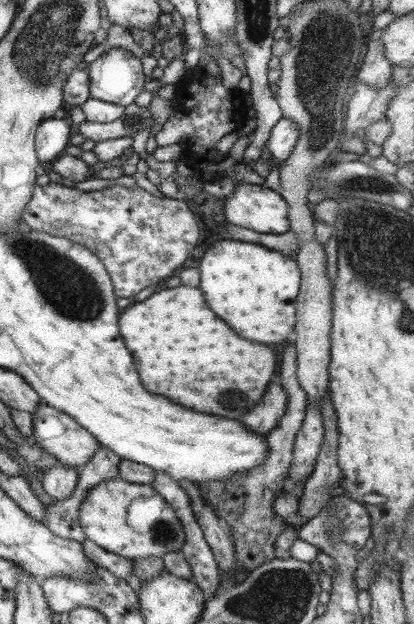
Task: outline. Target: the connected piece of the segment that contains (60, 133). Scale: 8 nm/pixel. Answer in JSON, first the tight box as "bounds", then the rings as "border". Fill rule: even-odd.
{"bounds":[35,118,73,167],"border":[[[50,118],[40,124],[35,137],[35,150],[41,167],[50,166],[65,153],[73,131],[73,125],[64,119]]]}

